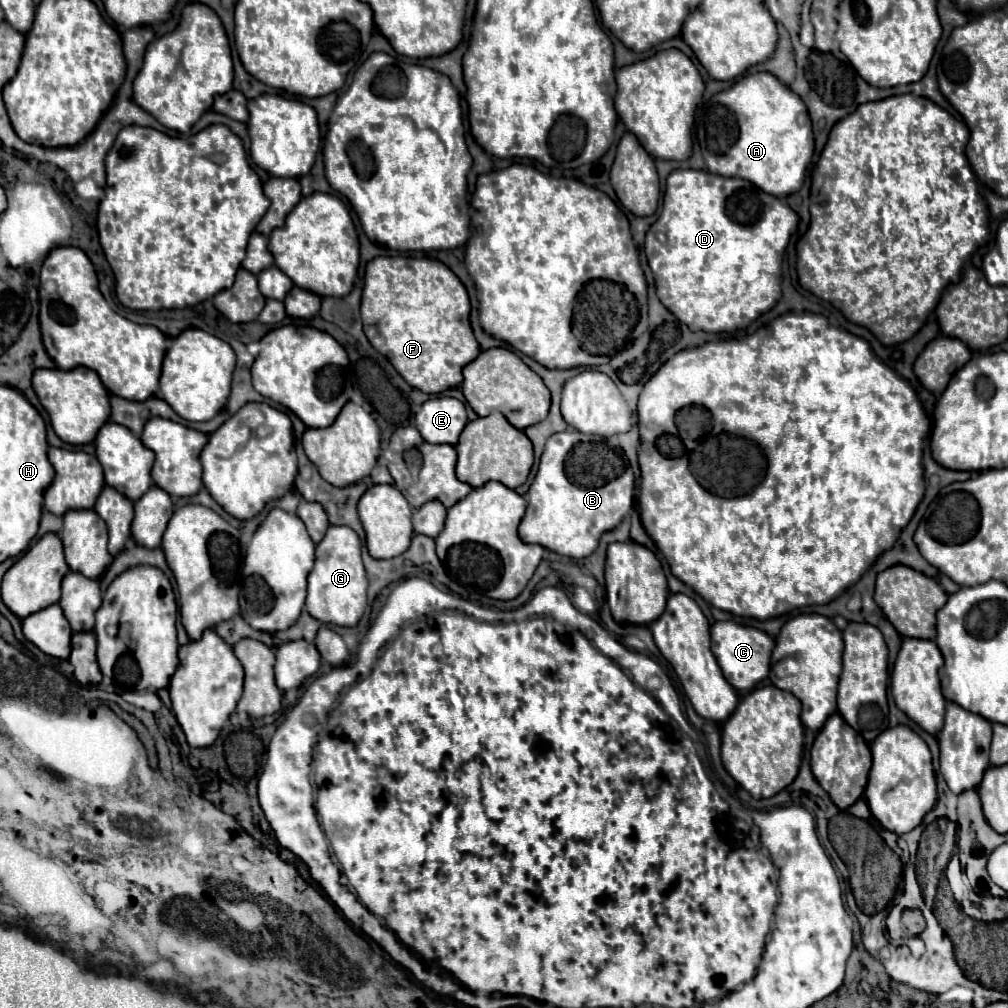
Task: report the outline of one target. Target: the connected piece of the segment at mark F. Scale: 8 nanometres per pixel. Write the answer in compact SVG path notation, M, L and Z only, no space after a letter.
M377 256L365 268L365 286L361 296L363 330L373 348L387 356L393 368L407 384L427 394L455 388L463 382L461 370L481 352L469 322L469 296L461 280L439 260L411 256Z

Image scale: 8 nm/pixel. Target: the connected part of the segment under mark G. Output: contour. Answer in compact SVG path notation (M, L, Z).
M329 526L325 538L315 548L315 568L307 578L307 612L337 626L355 626L367 606L367 576L361 562L361 542L349 526Z

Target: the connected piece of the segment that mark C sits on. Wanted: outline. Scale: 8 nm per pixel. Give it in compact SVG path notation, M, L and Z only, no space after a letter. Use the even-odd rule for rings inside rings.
M733 620L715 622L711 626L711 650L723 670L723 676L737 690L751 690L757 682L761 682L769 674L773 646L775 640L763 630L757 630L753 626L743 626Z

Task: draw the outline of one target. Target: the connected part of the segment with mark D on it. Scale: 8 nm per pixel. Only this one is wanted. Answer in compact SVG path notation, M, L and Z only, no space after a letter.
M673 170L665 182L665 196L663 196L663 208L657 218L657 222L649 228L645 236L645 254L649 268L653 264L653 274L655 274L655 288L657 288L657 298L661 304L671 310L683 324L687 324L691 330L705 330L705 332L733 332L739 328L749 326L759 314L771 310L775 302L781 298L781 284L779 284L779 272L781 272L781 260L785 254L785 248L789 244L791 234L797 230L797 214L785 206L777 196L771 196L763 192L761 188L753 186L747 180L741 178L725 178L719 174L711 174L707 170Z

